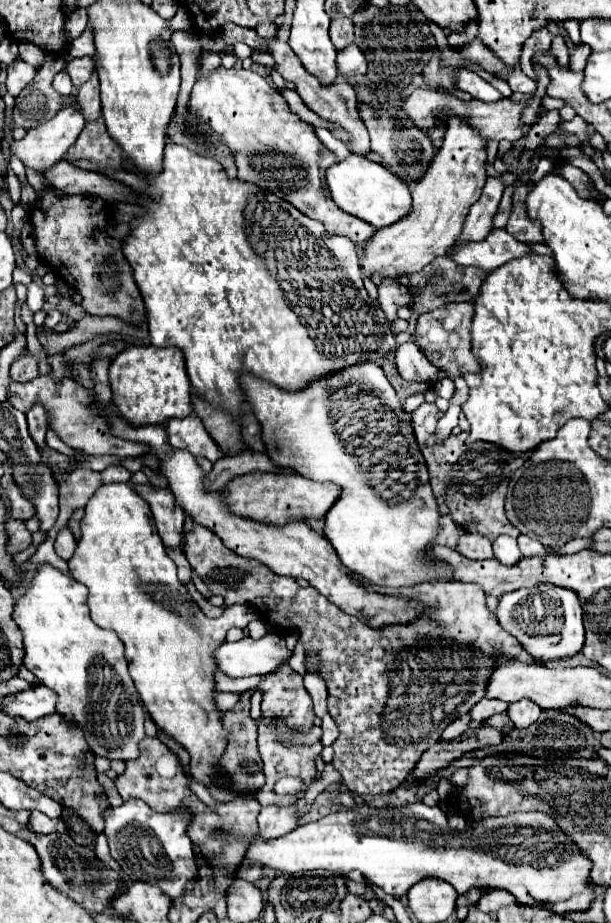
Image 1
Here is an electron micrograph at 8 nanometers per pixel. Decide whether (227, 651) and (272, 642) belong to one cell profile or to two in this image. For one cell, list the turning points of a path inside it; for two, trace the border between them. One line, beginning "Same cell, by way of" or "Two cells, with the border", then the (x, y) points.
Same cell, by way of (249, 651)

